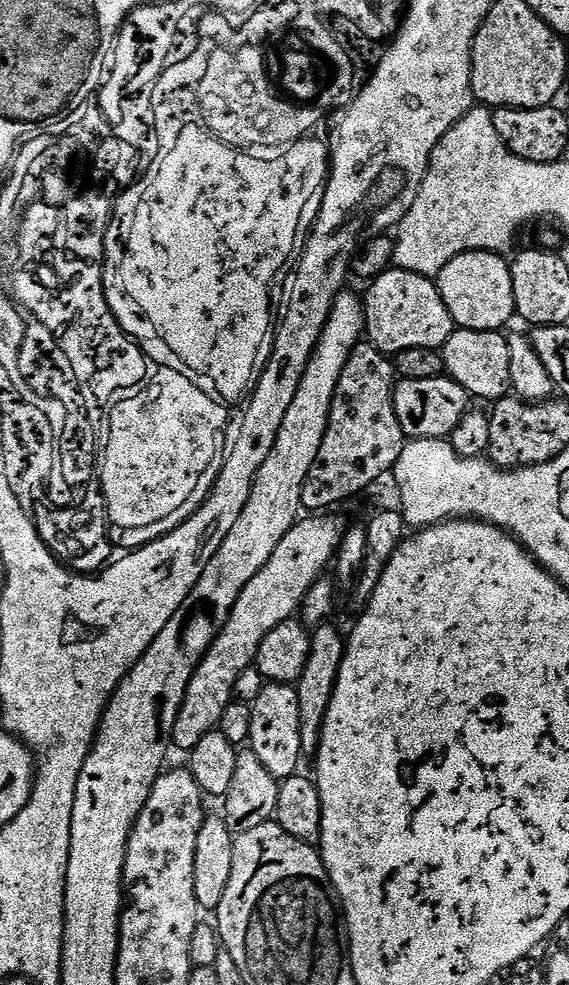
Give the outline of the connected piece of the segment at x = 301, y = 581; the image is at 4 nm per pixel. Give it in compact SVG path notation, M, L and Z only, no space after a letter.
M312 514L297 520L286 538L278 542L278 550L270 554L270 562L246 582L246 590L238 594L238 602L216 640L196 667L196 673L188 683L180 713L174 722L171 743L184 750L198 746L199 740L213 731L222 718L222 710L233 700L234 682L242 670L253 667L262 646L262 638L282 622L293 619L301 611L310 586L321 579L324 567L333 563L337 548L343 540L346 521L336 514Z

